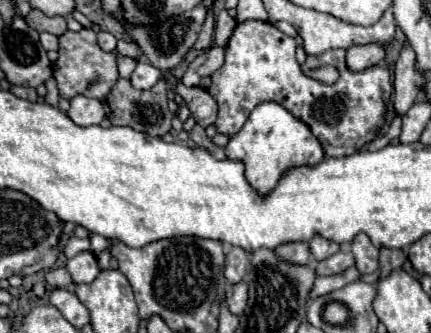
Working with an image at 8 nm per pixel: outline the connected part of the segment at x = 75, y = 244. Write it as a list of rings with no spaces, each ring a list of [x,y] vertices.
[[[70,237],[68,243],[66,243],[66,247],[64,247],[64,253],[66,253],[66,257],[70,259],[70,257],[78,255],[80,251],[88,251],[88,249],[90,249],[90,239],[88,239],[88,237],[86,237],[86,239]]]

